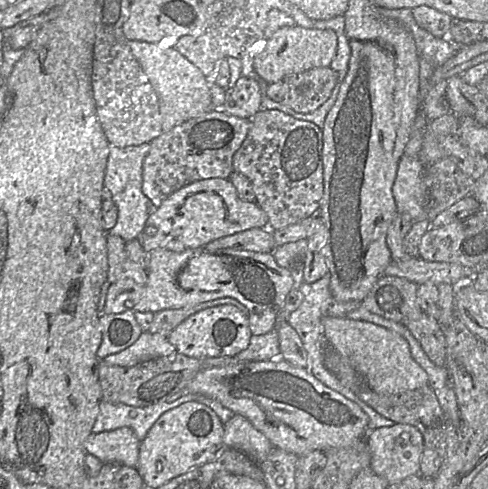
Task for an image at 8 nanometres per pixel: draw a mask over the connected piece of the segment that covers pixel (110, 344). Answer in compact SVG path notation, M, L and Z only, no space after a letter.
M126 310L117 314L100 314L102 340L97 350L99 360L126 349L144 332L136 321L134 312Z

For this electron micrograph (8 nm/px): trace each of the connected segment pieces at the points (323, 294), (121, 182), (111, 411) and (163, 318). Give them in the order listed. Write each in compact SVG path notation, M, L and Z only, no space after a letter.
M327 274L320 280L314 283L299 283L299 290L303 295L303 299L299 306L288 314L288 324L296 330L302 344L307 352L308 371L320 382L330 389L338 392L346 399L355 403L368 417L367 430L372 431L381 427L389 427L394 425L394 422L386 419L378 414L365 402L363 402L352 390L344 386L334 375L332 375L325 367L323 361L323 349L326 344L326 339L323 334L323 326L321 319L324 317L347 317L347 314L361 305L361 301L339 302L331 294L329 290L330 277Z
M150 142L128 146L110 145L104 172L104 188L110 193L117 207L117 221L107 231L109 235L122 237L125 241L137 239L142 232L148 217L156 205L142 192L142 164L148 152Z
M188 394L174 402L163 402L147 407L133 407L102 400L99 404L99 414L93 425L92 432L100 433L128 427L141 442L163 413L185 402L199 402L199 396L204 395Z
M223 297L183 308L164 309L154 313L153 321L147 332L168 335L175 327L177 327L190 315L202 309L221 304L232 304L239 308L242 308L241 304L236 299Z

